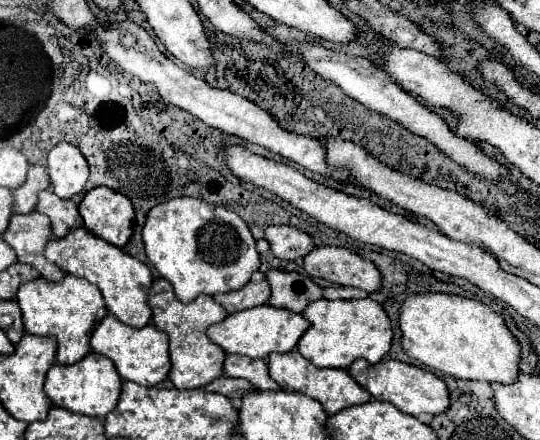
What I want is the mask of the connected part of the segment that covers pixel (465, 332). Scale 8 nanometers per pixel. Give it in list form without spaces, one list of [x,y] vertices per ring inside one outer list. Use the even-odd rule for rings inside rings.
[[[414,294],[400,308],[402,346],[420,364],[462,380],[512,384],[520,372],[520,344],[486,304],[450,294]]]

